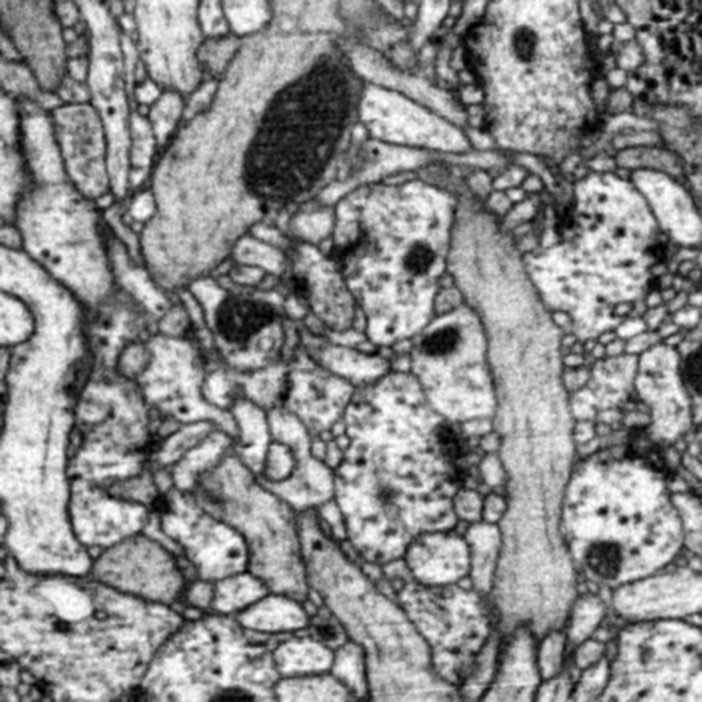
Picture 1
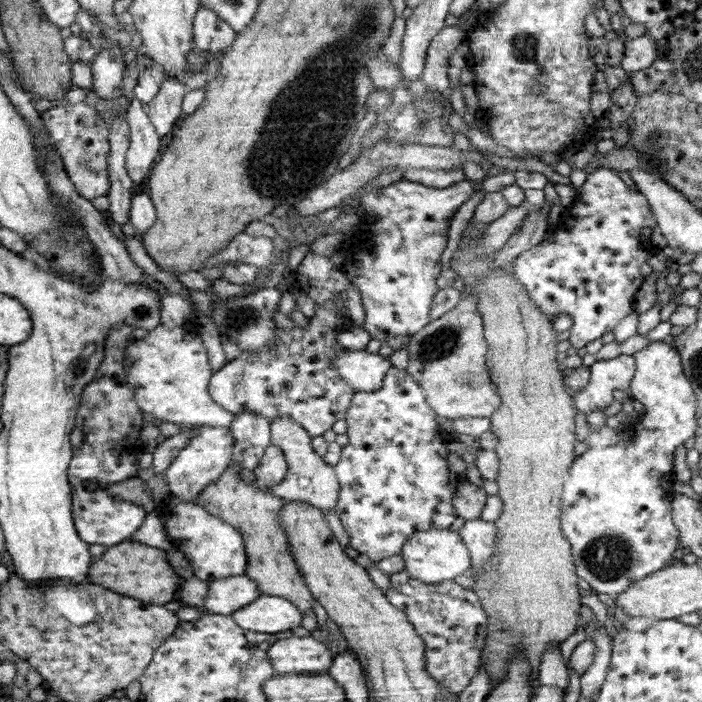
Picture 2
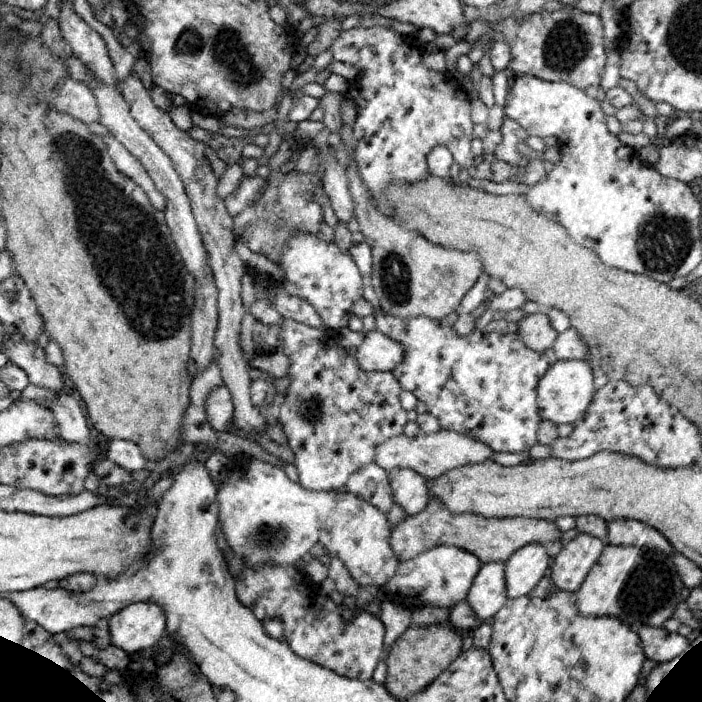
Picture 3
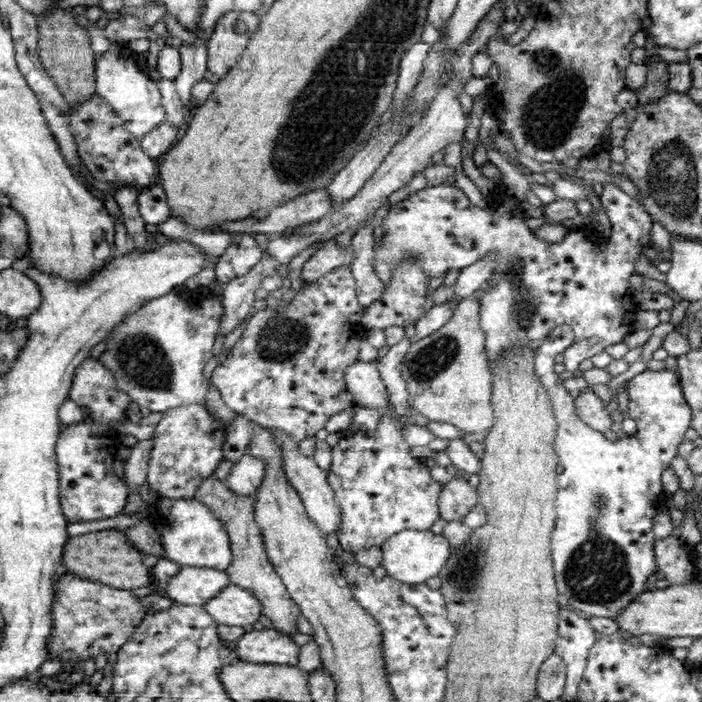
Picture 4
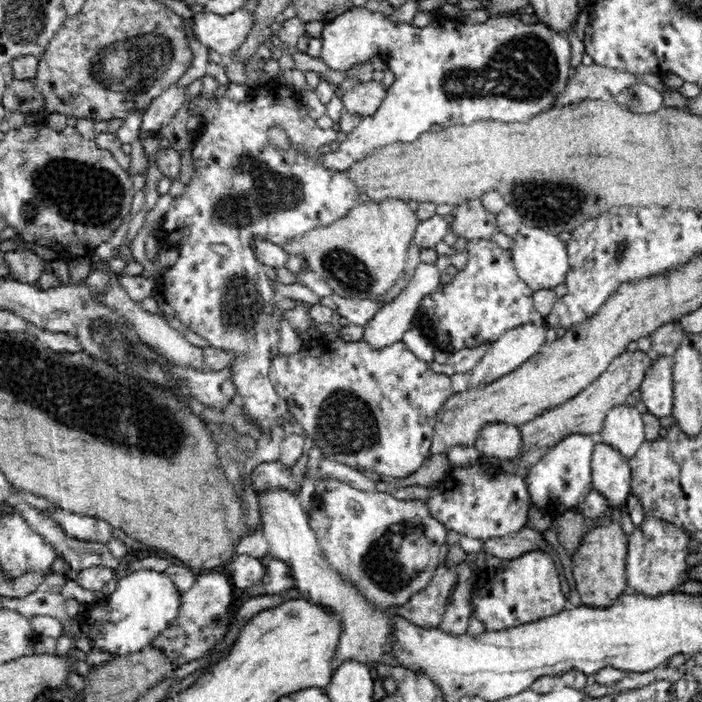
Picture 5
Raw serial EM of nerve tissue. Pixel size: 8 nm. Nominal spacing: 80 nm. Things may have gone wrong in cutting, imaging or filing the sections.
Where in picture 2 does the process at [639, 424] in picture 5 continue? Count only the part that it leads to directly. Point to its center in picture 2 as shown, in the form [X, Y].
[269, 614]

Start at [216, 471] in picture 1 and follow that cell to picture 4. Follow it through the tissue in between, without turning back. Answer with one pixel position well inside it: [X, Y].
[251, 568]

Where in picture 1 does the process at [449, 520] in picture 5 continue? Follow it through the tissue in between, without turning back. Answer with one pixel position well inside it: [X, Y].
[206, 455]

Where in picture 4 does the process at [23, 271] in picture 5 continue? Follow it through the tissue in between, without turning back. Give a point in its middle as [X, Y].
[556, 93]

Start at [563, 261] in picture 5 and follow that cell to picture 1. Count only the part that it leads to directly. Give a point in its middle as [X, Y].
[435, 559]

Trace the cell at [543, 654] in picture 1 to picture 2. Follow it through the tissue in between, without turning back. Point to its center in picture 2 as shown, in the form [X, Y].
[553, 672]

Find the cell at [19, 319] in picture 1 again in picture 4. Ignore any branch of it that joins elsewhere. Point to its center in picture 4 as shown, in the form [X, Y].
[12, 293]

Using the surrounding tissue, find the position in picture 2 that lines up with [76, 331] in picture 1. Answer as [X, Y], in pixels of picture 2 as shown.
[76, 331]

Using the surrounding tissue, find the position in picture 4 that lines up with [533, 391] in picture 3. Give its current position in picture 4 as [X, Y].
[402, 531]

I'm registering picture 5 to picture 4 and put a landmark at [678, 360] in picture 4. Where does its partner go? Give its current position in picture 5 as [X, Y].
[304, 27]

